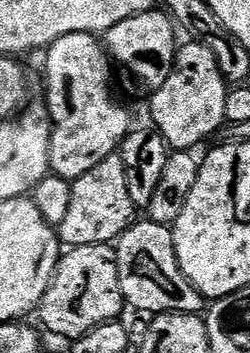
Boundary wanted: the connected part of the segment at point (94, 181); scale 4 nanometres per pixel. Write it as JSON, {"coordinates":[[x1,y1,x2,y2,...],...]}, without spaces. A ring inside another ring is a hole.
{"coordinates":[[120,153,99,160,91,172,72,179,70,208,61,221,59,237,66,247,103,246,116,243,135,221,131,192,127,192,127,172]]}

